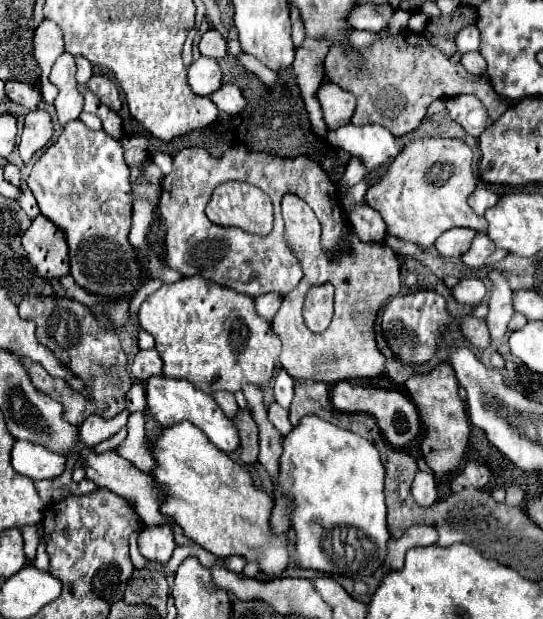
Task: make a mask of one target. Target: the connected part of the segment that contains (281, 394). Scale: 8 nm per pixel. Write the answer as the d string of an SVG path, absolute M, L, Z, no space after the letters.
M280 369L274 379L274 395L276 395L276 403L280 403L284 409L290 407L294 397L294 379L284 369Z

